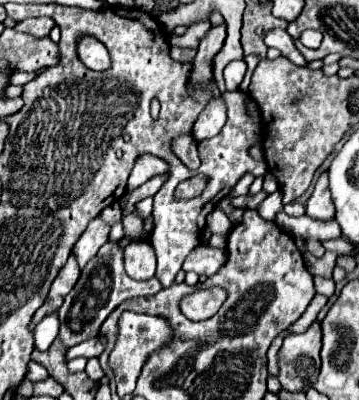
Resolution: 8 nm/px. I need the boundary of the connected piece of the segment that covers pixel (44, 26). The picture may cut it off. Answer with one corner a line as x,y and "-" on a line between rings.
36,17
36,19
24,19
16,25
18,31
24,31
24,33
30,33
32,37
40,39
40,37
48,37
50,31
54,27
54,21
48,19
48,17

